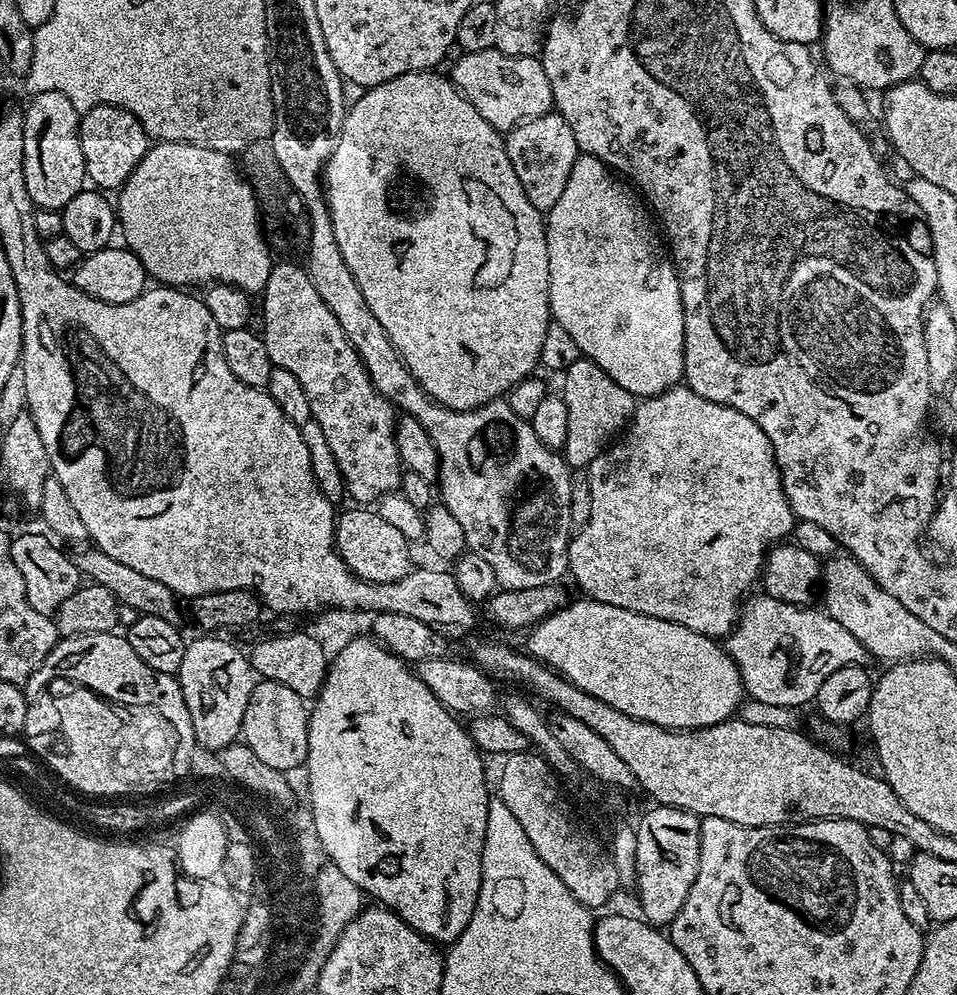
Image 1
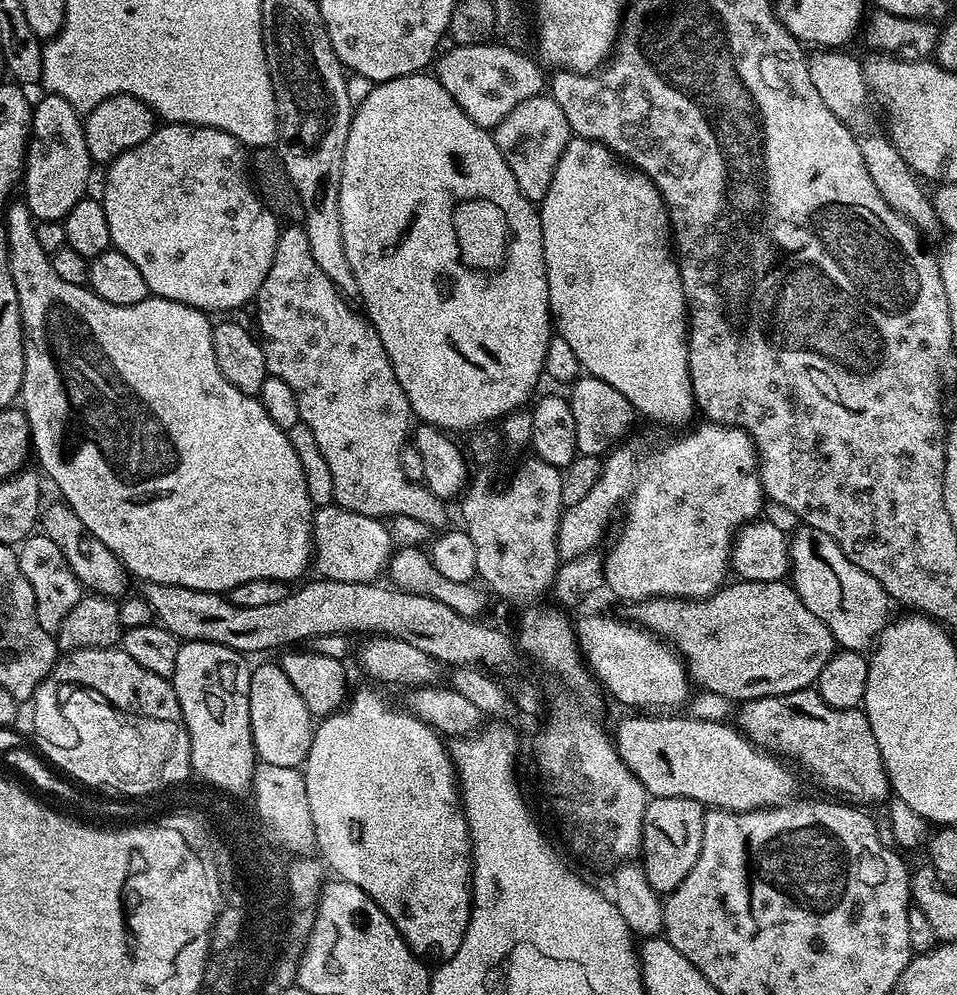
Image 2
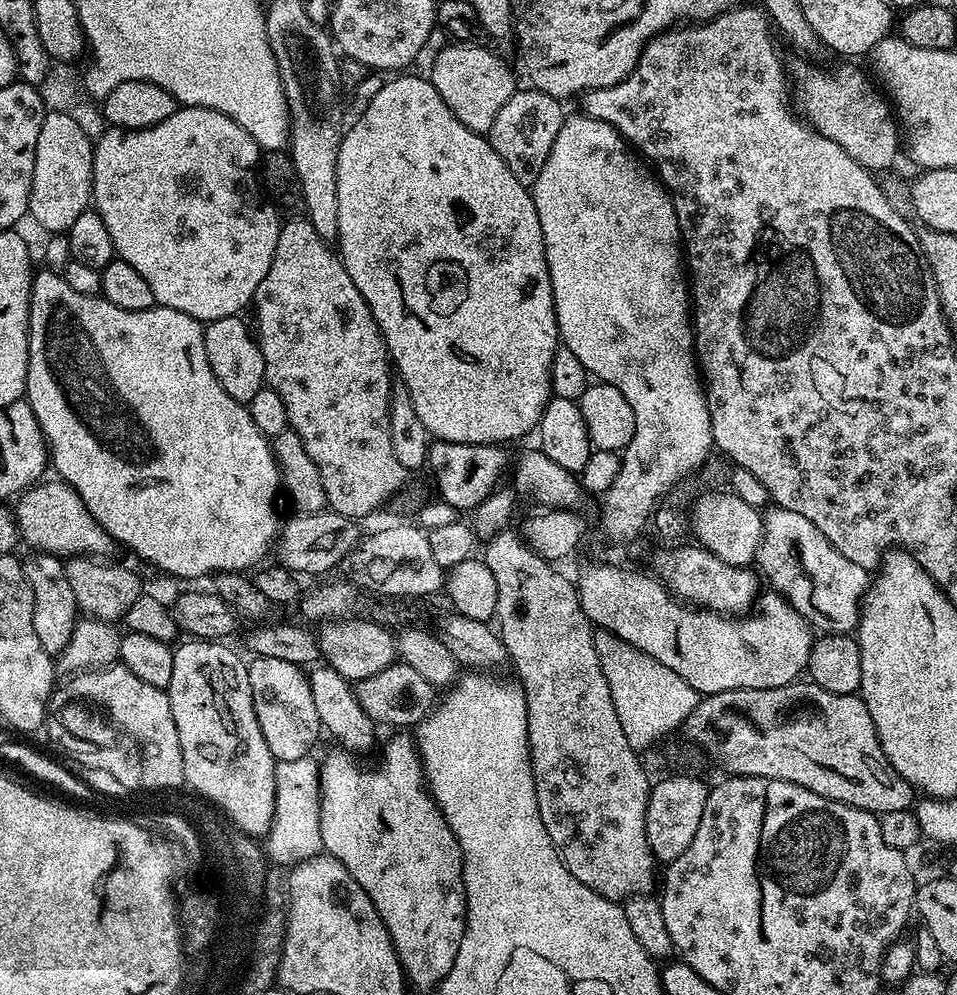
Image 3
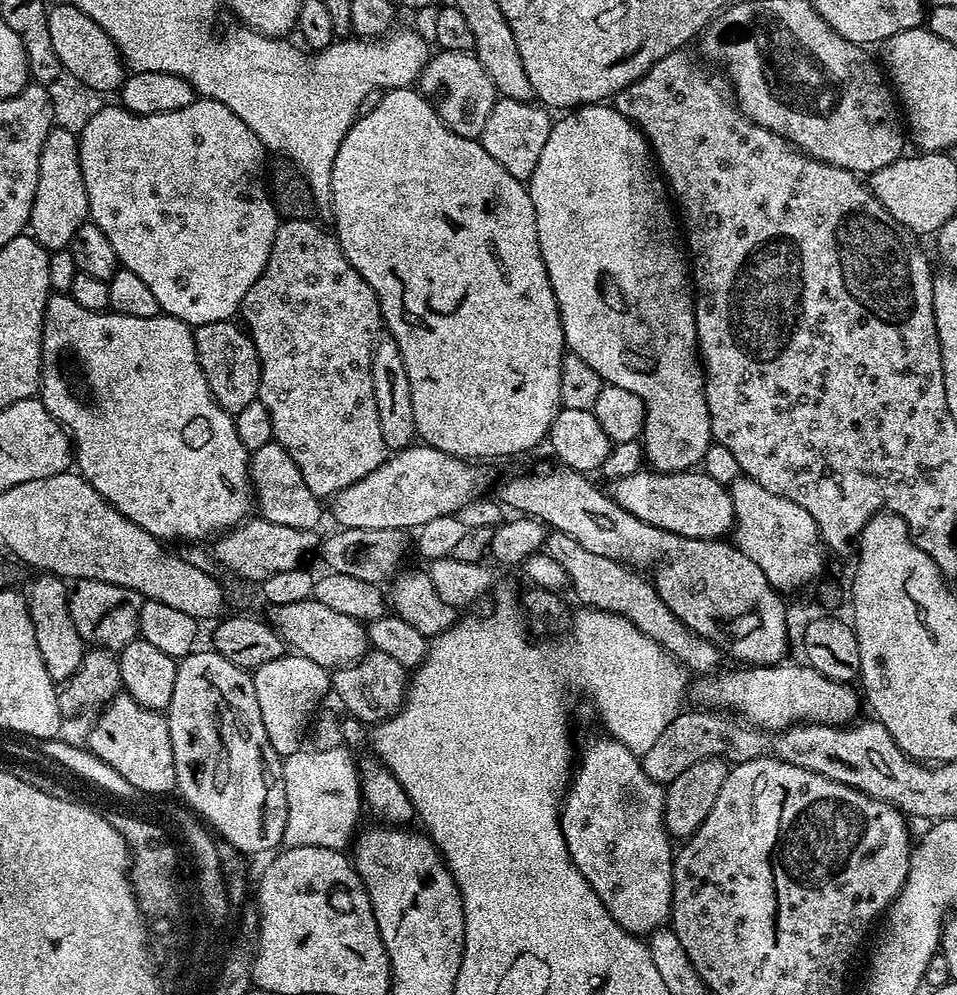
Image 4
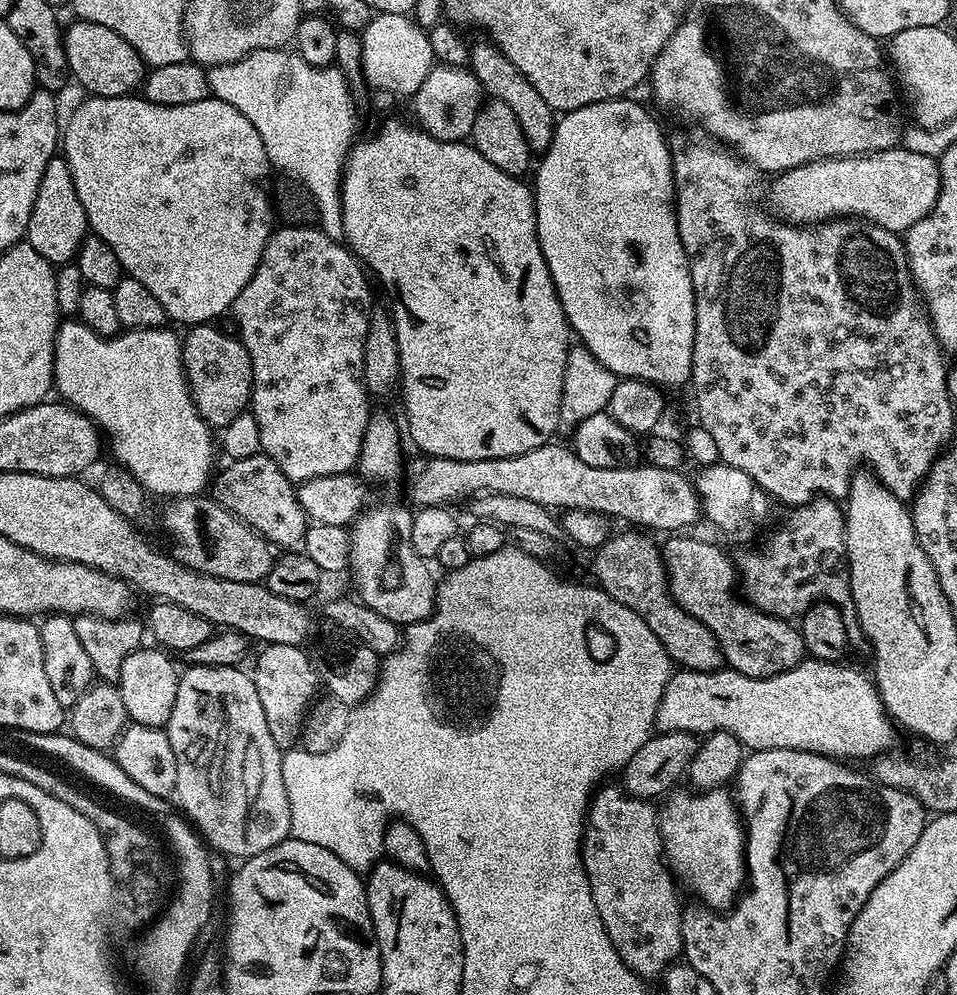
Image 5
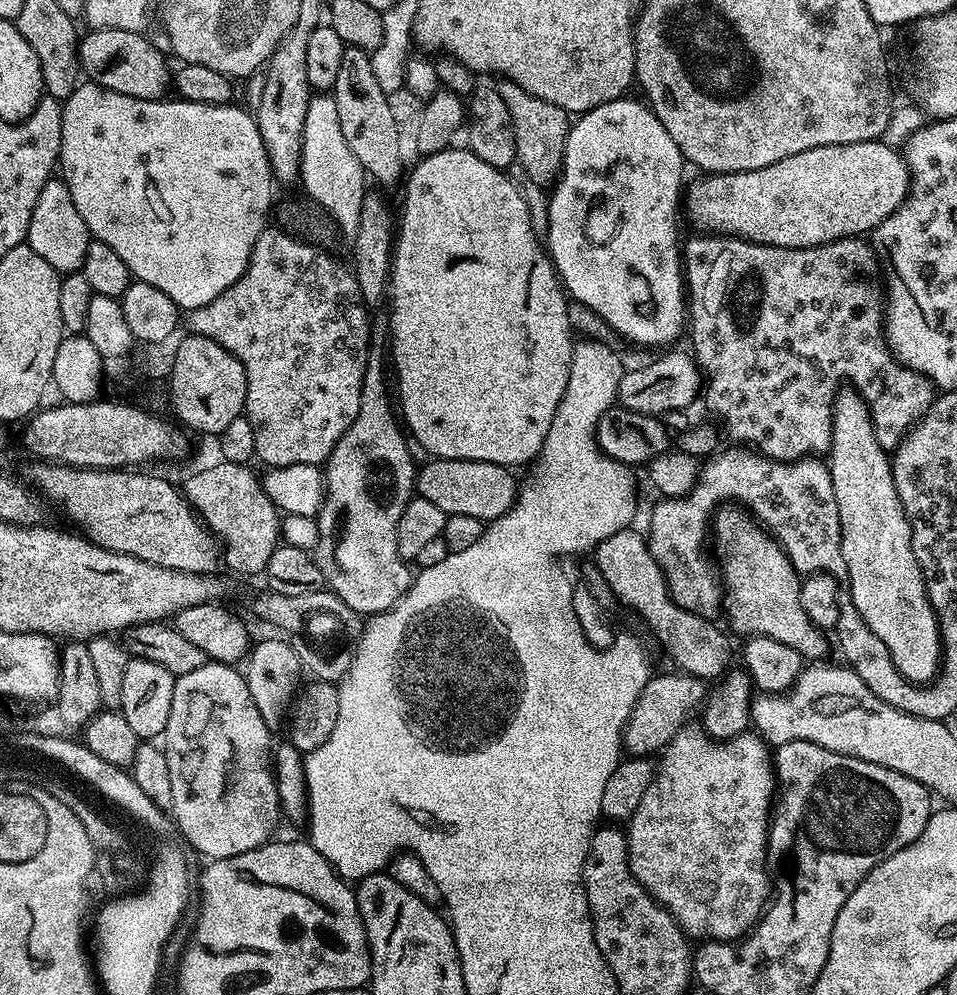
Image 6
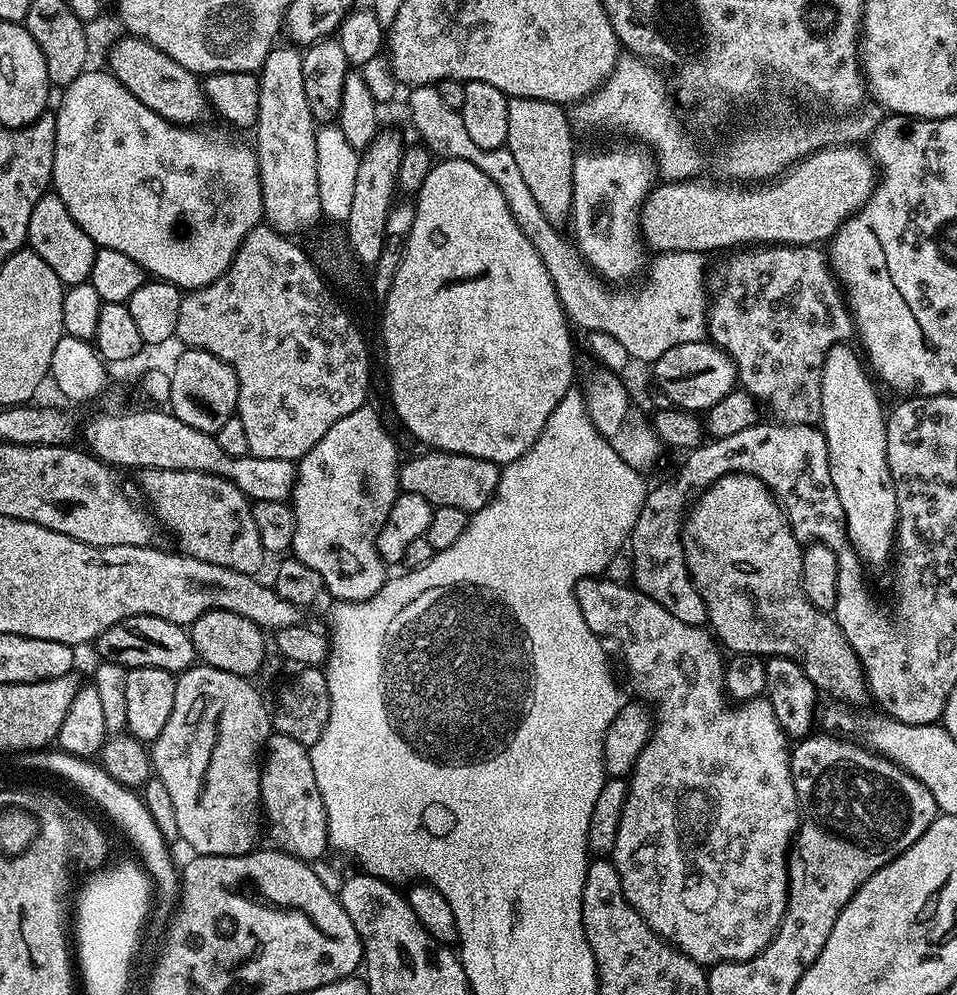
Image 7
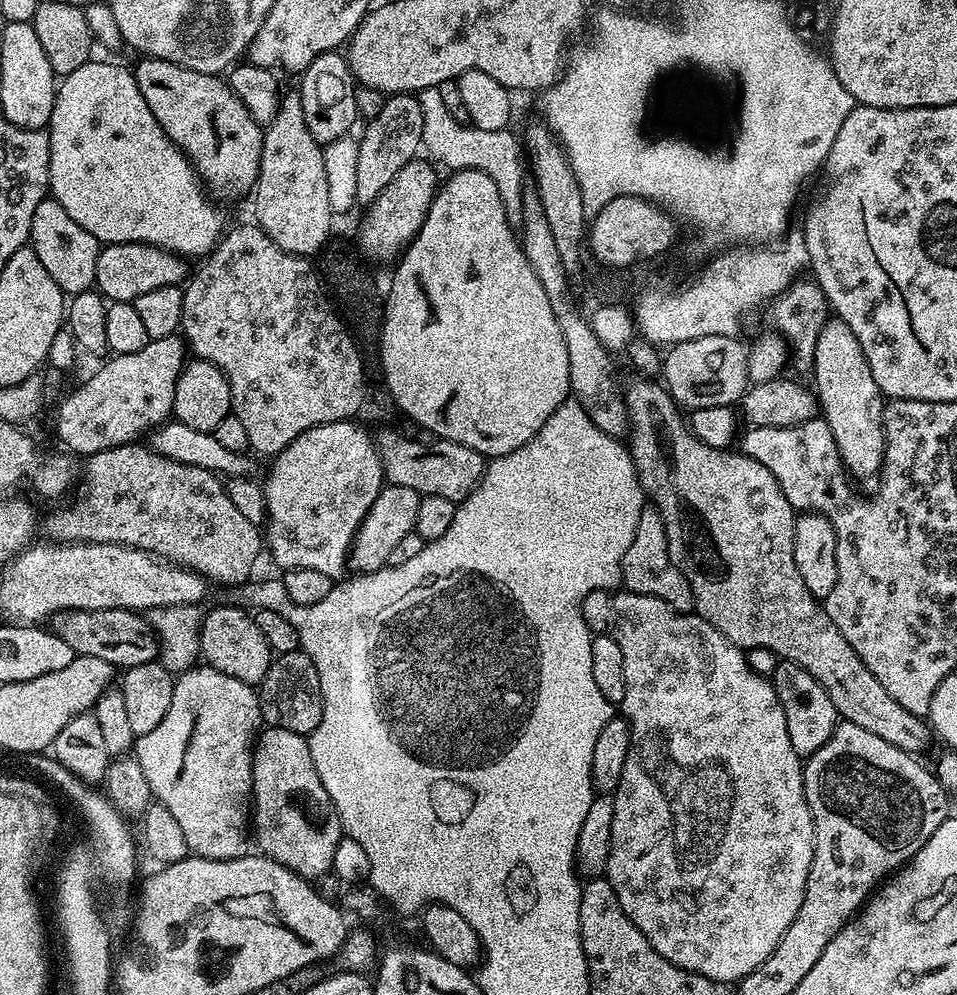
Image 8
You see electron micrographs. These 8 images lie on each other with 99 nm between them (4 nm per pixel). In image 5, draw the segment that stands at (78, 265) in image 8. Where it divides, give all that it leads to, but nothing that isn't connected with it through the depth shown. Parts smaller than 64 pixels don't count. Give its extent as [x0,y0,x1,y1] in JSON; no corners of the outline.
[26,154,89,266]

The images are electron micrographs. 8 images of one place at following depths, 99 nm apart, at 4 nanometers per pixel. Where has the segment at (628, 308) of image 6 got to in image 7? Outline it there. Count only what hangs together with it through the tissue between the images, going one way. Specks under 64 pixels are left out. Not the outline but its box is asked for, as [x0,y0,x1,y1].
[571,147,658,281]

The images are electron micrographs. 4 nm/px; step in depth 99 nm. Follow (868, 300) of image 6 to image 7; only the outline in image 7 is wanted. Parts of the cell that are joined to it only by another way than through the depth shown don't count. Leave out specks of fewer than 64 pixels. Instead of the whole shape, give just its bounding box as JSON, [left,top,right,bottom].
[706,246,854,425]

